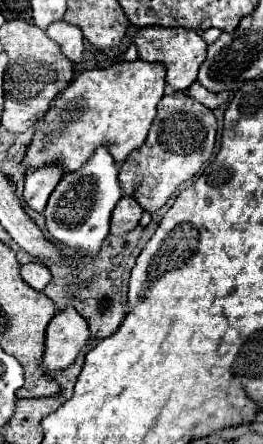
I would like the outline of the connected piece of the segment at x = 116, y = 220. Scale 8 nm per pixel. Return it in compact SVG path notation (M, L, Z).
M121 197L111 215L111 233L123 235L123 233L135 229L139 225L141 215L143 215L141 205L131 201L131 197Z

